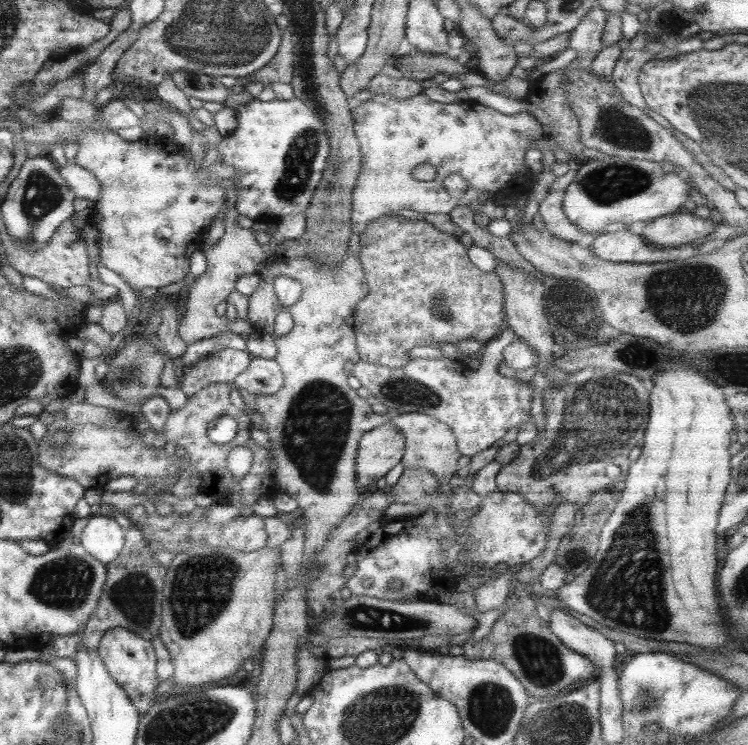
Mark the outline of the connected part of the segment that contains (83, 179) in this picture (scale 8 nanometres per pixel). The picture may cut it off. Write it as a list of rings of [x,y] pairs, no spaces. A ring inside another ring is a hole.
[[[68,161],[65,166],[58,168],[60,178],[65,182],[65,185],[74,194],[74,198],[84,198],[93,205],[99,196],[99,182],[97,178],[76,166],[72,161]]]

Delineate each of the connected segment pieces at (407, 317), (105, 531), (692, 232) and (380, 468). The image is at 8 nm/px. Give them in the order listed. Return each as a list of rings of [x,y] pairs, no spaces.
[[[397,215],[381,216],[380,220],[375,220],[372,224],[365,227],[358,237],[358,259],[363,271],[365,285],[369,288],[366,296],[355,305],[351,313],[351,316],[353,316],[351,327],[355,334],[355,350],[358,354],[358,360],[387,368],[401,368],[401,366],[405,366],[405,364],[409,362],[407,350],[411,350],[413,346],[427,346],[432,342],[449,342],[449,344],[457,344],[457,342],[461,342],[461,340],[476,340],[483,344],[491,338],[496,337],[505,328],[505,316],[502,309],[502,285],[500,281],[493,271],[483,272],[467,260],[465,246],[459,241],[458,237],[443,233],[433,228],[431,224],[427,224],[424,220],[408,220]]]
[[[105,511],[87,517],[87,523],[78,536],[78,543],[93,560],[107,564],[124,546],[124,533],[125,529]]]
[[[682,210],[677,214],[651,220],[639,236],[653,246],[675,248],[680,244],[702,239],[713,231],[714,226],[716,224],[711,222],[710,216],[704,220]]]
[[[390,422],[379,424],[376,428],[365,432],[358,442],[355,457],[355,480],[357,486],[364,491],[371,488],[378,478],[384,477],[386,472],[393,468],[403,456],[405,441],[394,427]]]

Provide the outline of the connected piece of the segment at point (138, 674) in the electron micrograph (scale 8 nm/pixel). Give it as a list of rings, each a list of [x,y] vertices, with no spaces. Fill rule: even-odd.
[[[111,628],[101,637],[96,652],[109,677],[126,693],[131,705],[142,715],[153,704],[153,691],[160,683],[155,674],[156,658],[150,642],[125,628]]]

